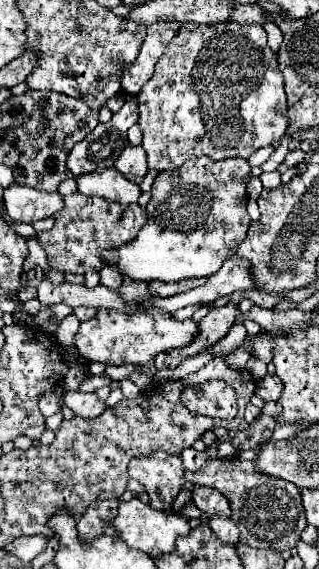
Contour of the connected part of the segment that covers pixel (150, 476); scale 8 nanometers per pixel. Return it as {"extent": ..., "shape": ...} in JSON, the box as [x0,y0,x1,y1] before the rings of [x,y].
{"extent":[128,452,184,508],"shape":[[[166,452],[134,458],[128,466],[128,476],[144,484],[152,508],[170,508],[184,484],[184,468],[180,456]]]}

